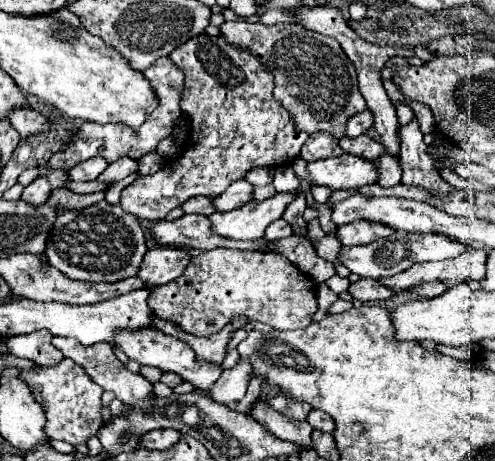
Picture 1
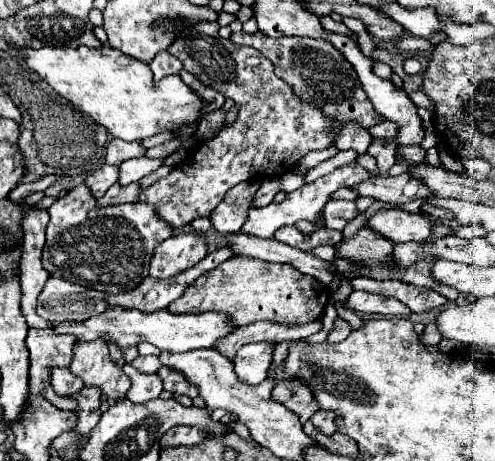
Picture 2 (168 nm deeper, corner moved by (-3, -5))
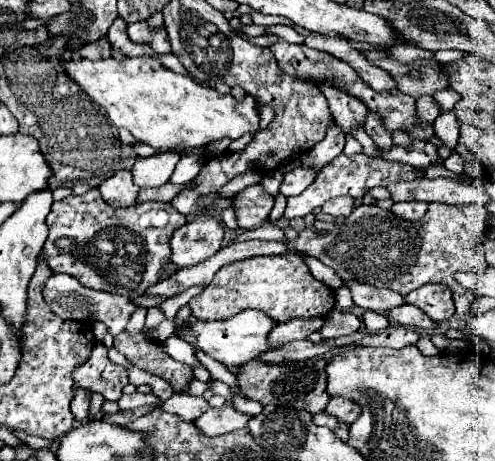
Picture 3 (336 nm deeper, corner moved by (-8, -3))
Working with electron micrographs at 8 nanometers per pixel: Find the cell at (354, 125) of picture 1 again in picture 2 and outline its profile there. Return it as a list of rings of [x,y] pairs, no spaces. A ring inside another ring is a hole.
[[[385,119],[383,123],[379,123],[379,125],[375,125],[375,127],[369,129],[369,135],[371,135],[371,137],[385,137],[385,139],[393,139],[395,133],[397,133],[397,125],[393,125],[393,123],[387,121],[387,119]]]

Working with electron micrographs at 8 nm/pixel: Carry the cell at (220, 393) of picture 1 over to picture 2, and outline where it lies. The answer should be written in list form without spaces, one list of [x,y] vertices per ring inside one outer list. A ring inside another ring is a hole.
[[[261,341],[261,343],[249,343],[243,345],[237,351],[237,357],[233,359],[235,363],[235,373],[241,381],[255,385],[261,383],[267,377],[267,369],[271,363],[271,345]]]

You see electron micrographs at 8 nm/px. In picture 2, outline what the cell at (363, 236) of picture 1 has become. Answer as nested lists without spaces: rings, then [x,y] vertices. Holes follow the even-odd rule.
[[[393,205],[377,211],[367,225],[375,229],[381,237],[387,237],[393,243],[405,243],[405,241],[425,241],[433,233],[433,223],[425,219],[423,215],[411,215],[405,213]]]

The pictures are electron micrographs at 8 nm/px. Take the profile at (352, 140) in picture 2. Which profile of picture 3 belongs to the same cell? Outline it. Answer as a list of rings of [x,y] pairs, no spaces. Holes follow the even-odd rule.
[[[316,83],[316,85],[326,97],[334,121],[344,129],[346,135],[350,135],[354,127],[362,127],[368,107],[360,99],[348,95],[346,91],[340,91],[338,87],[326,85],[326,83]]]

